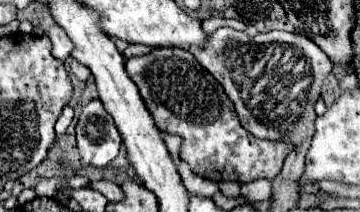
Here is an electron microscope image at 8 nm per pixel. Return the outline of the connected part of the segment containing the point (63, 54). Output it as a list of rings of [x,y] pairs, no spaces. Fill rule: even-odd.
[[[52,26],[52,28],[48,30],[48,36],[50,36],[52,46],[54,46],[54,50],[52,50],[54,56],[60,58],[60,60],[66,60],[66,58],[70,56],[72,48],[74,48],[74,44],[72,44],[70,38],[68,38],[68,34],[66,34],[60,26]]]

